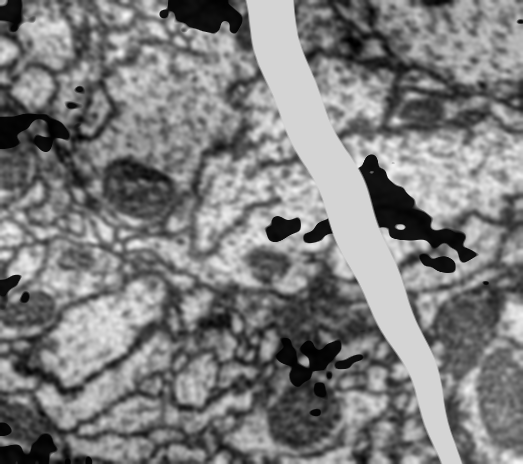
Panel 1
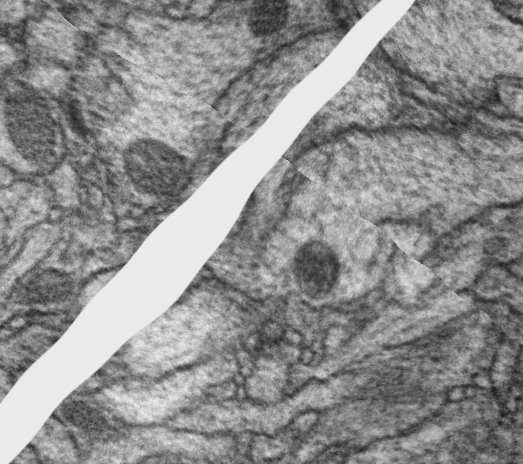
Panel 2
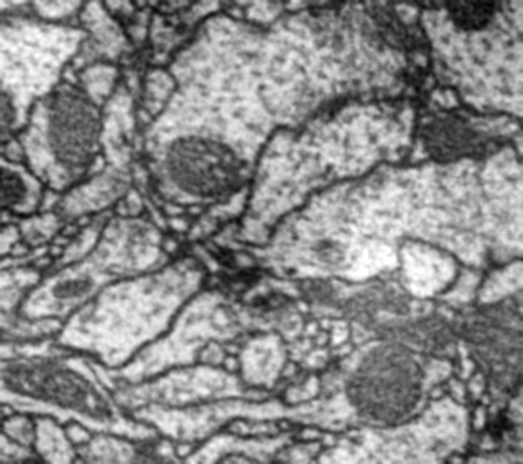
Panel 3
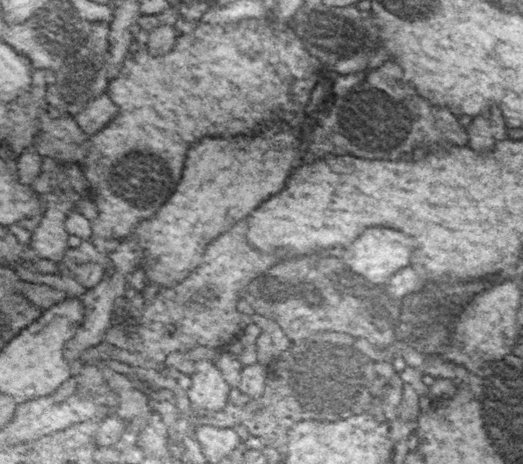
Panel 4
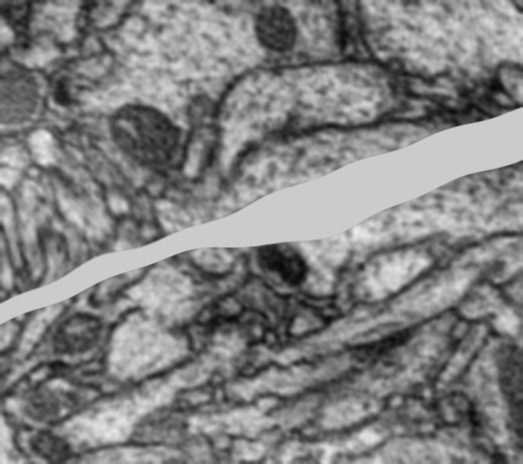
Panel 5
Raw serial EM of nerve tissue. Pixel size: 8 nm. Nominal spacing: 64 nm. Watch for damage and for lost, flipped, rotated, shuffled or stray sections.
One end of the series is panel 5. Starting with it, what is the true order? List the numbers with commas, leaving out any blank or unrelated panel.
5, 2, 1, 3, 4

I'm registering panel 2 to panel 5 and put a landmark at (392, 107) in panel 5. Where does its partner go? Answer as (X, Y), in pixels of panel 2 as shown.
(402, 110)

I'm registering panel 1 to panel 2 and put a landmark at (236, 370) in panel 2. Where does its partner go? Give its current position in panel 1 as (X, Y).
(166, 363)

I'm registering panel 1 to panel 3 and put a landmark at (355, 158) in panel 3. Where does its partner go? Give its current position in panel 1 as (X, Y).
(283, 142)

